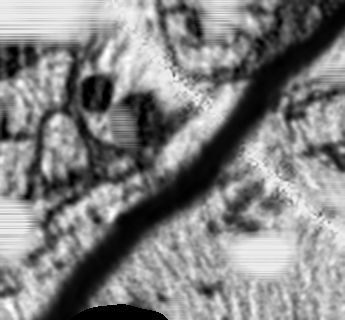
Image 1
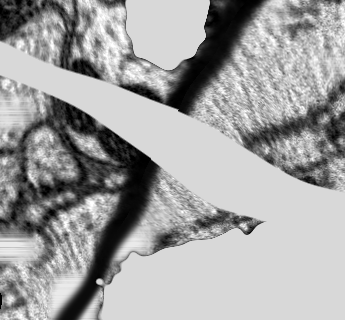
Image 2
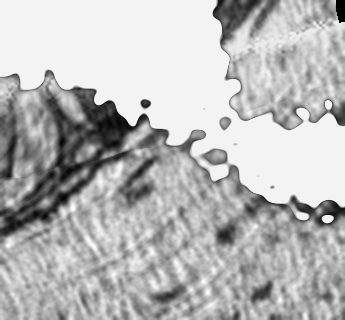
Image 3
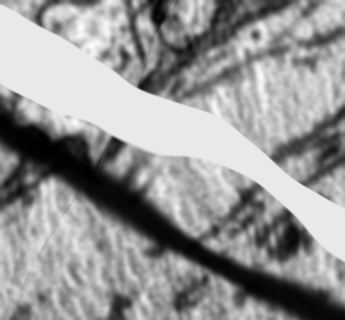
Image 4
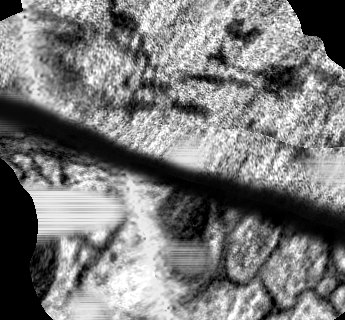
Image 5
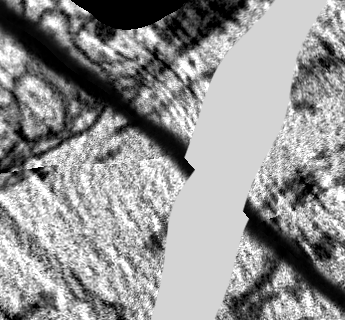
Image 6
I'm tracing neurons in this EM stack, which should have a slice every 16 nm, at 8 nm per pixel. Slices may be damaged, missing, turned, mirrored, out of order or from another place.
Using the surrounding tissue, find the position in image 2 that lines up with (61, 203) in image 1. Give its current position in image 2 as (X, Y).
(53, 208)

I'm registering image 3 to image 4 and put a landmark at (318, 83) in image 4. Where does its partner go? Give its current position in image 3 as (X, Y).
(288, 83)

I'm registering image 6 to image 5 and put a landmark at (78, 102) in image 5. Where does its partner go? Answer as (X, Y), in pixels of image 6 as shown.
(277, 185)

